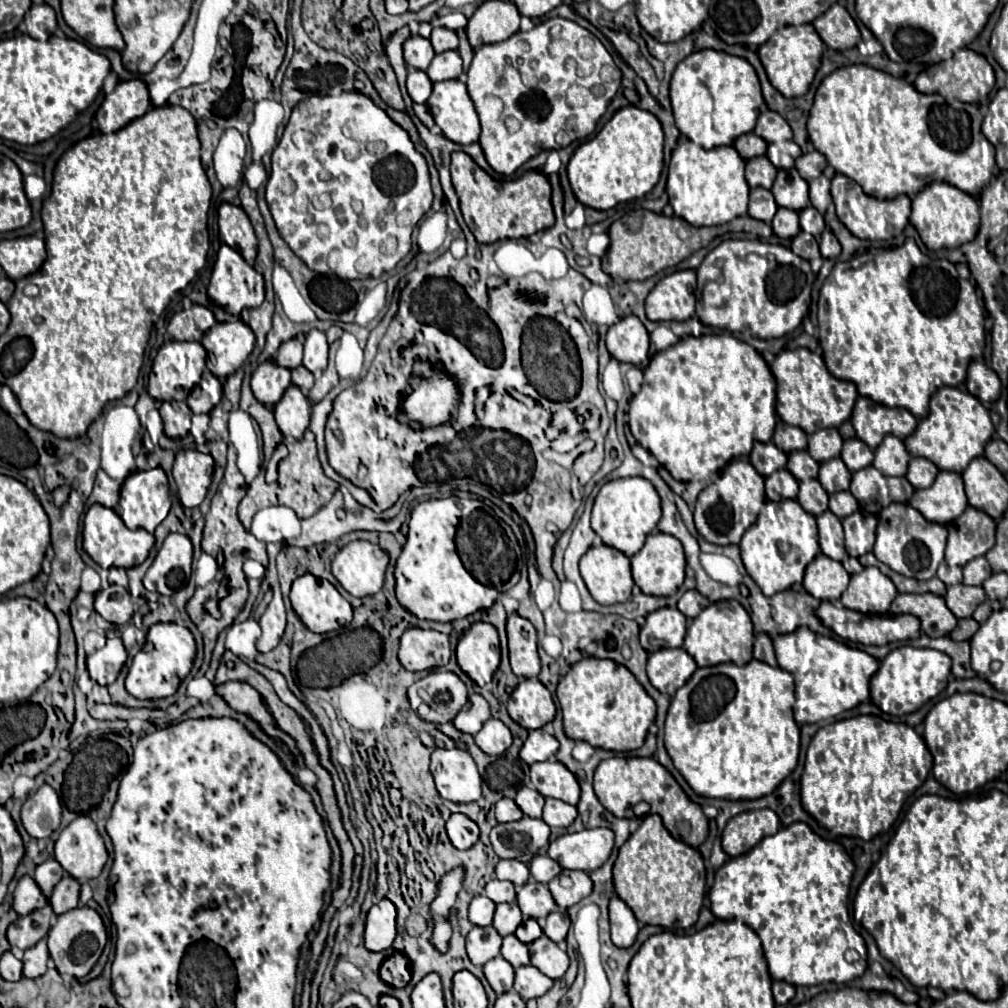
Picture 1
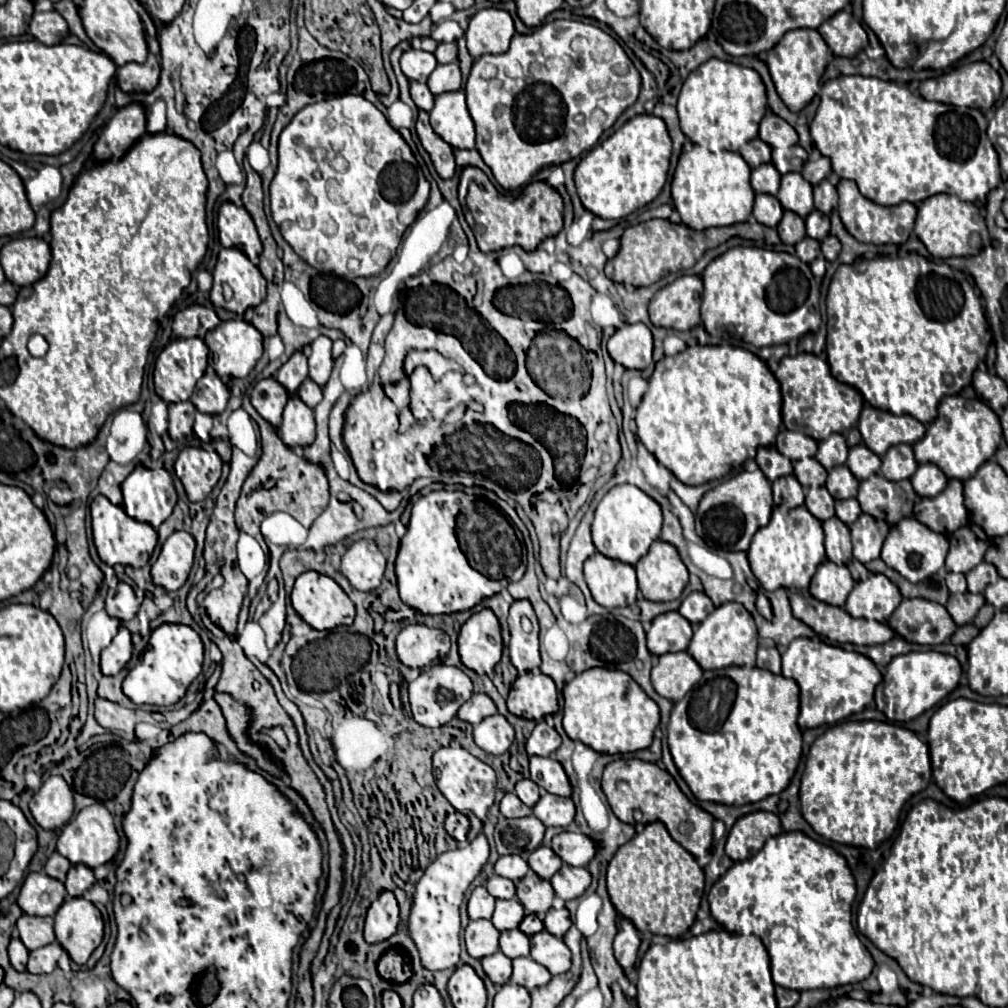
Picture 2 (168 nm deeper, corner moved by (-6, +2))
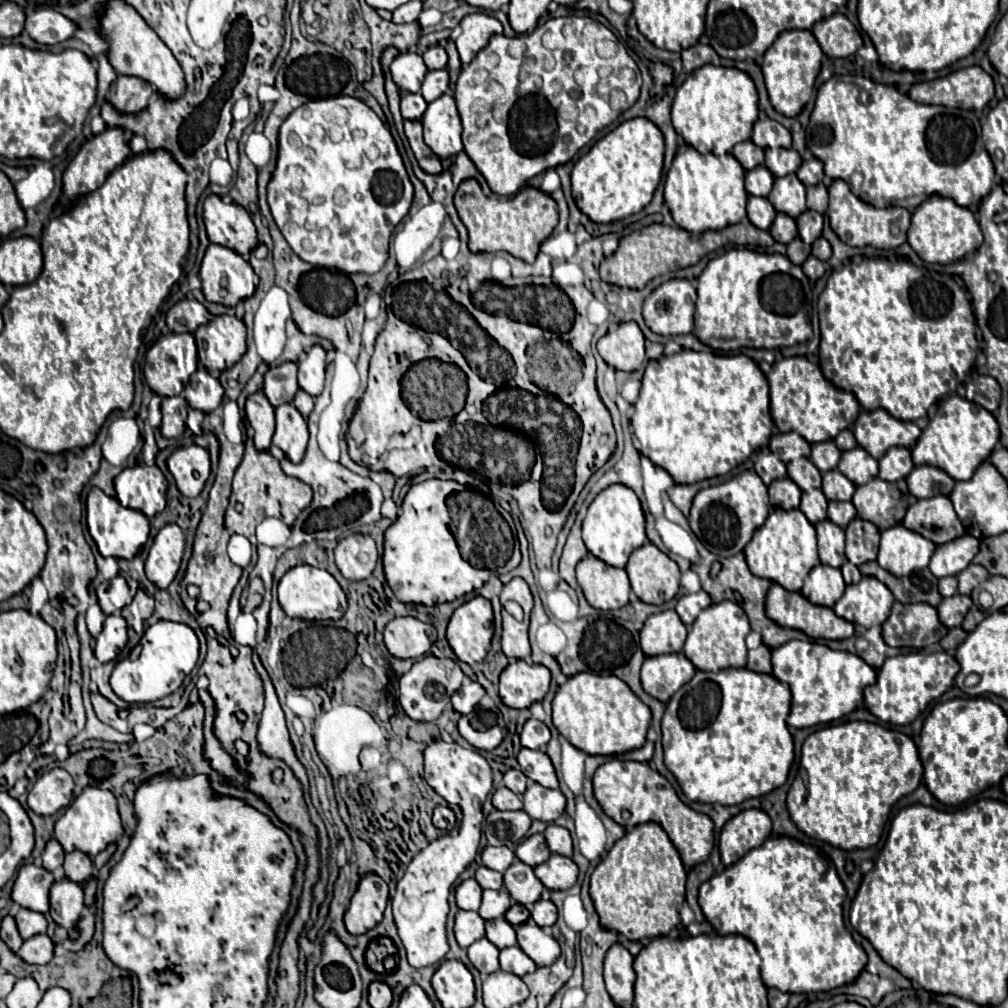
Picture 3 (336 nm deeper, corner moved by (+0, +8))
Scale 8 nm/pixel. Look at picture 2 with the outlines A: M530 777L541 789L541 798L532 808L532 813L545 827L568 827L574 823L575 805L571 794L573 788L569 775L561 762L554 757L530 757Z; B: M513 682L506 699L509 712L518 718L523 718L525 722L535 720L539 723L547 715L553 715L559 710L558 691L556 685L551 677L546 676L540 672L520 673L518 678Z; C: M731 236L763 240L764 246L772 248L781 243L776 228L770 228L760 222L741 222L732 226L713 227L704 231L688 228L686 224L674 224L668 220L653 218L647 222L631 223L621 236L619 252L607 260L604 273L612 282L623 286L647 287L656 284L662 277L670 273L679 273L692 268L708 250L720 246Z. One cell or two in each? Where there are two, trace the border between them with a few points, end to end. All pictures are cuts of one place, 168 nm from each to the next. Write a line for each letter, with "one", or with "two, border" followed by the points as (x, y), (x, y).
A: two, border (541, 790), (556, 794), (570, 797)
B: one
C: one

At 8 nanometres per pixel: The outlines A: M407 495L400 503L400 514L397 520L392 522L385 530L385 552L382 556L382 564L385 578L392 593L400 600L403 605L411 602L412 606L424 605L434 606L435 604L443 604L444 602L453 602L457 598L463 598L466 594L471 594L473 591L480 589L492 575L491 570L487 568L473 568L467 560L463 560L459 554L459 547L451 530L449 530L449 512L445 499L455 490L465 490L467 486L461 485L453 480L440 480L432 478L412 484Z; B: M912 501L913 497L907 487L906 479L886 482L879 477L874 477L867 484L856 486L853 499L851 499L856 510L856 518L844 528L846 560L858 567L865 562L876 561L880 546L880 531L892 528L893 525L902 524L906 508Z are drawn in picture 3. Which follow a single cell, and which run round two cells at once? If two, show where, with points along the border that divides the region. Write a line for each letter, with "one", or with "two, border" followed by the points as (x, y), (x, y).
A: one
B: two, border (856, 517), (867, 519), (879, 531)

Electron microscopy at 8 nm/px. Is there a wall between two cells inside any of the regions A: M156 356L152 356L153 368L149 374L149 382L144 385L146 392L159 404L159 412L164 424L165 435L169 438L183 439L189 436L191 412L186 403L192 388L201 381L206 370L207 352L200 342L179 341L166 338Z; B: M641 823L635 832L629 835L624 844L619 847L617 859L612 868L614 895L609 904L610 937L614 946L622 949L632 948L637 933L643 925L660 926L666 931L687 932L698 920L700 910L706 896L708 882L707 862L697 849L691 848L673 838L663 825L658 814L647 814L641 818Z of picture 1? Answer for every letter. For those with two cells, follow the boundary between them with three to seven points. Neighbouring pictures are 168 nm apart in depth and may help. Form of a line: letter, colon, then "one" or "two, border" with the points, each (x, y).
A: two, border (185, 401), (166, 400), (158, 403)
B: two, border (614, 895), (631, 910), (641, 925)

